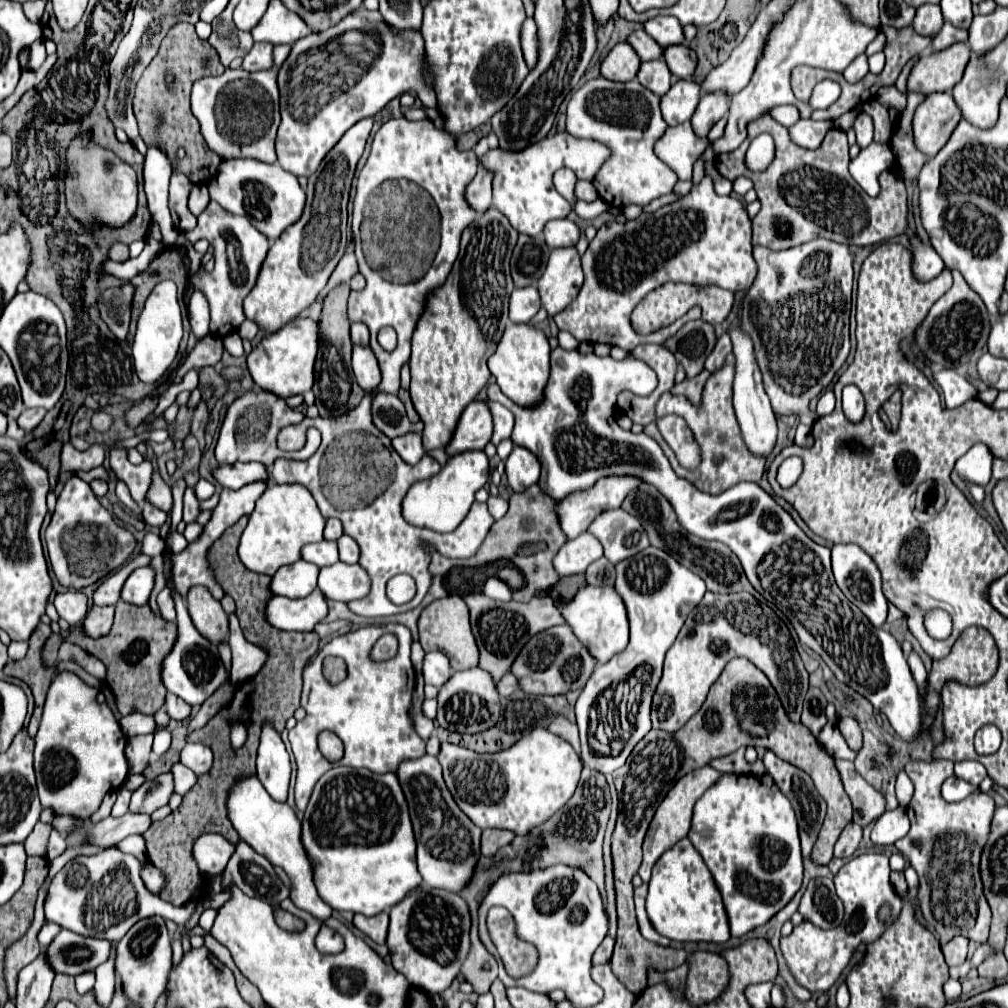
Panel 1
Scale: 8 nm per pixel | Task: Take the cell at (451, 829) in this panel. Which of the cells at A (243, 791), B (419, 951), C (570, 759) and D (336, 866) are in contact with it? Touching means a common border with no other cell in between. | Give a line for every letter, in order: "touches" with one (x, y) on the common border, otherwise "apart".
A: apart
B: touches (440, 888)
C: touches (453, 797)
D: touches (411, 826)

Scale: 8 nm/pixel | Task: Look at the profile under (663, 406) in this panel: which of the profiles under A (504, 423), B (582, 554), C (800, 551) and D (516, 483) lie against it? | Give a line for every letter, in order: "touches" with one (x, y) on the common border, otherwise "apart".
A: apart
B: apart
C: touches (686, 478)
D: apart

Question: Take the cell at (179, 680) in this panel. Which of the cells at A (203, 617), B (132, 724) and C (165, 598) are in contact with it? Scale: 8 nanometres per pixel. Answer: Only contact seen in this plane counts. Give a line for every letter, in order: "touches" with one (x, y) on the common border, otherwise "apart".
A: touches (195, 626)
B: apart
C: touches (175, 608)

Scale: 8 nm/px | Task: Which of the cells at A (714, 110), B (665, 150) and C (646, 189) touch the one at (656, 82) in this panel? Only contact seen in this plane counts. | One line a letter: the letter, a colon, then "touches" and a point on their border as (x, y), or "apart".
A: apart
B: apart
C: touches (646, 88)

